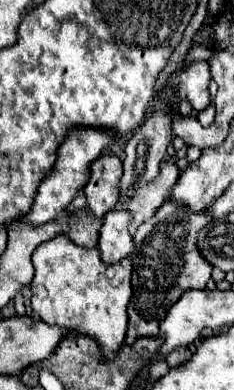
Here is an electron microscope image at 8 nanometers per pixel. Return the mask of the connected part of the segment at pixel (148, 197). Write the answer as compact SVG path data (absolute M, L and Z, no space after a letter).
M164 161L160 165L160 173L156 179L152 179L150 183L140 185L138 191L132 193L132 203L118 203L116 207L120 209L128 209L128 213L132 213L132 225L128 227L130 233L134 235L138 225L144 223L148 217L152 217L158 207L168 199L172 185L176 183L180 171L174 163Z

